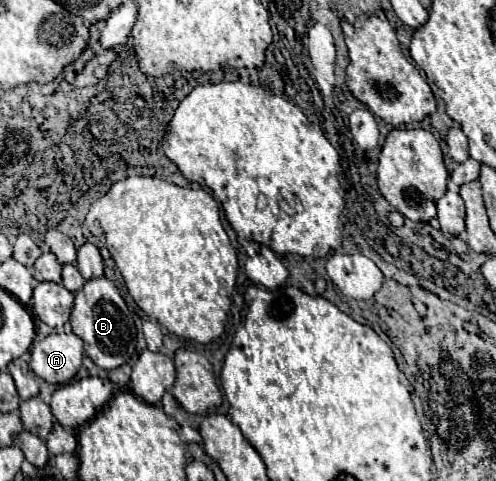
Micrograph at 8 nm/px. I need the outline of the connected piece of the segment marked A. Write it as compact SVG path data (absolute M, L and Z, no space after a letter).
M70 322L53 330L45 340L33 344L29 366L49 384L67 384L81 366L83 340L73 334Z

